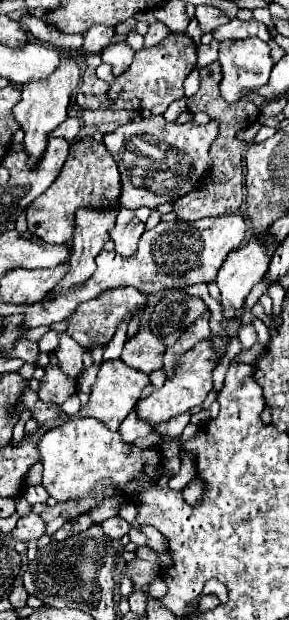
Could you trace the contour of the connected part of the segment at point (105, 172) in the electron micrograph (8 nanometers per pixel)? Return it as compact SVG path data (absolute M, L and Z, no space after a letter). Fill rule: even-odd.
M79 140L71 144L67 162L57 180L31 206L27 206L29 232L49 244L67 244L75 224L75 210L79 206L117 206L119 200L119 172L113 158L107 154L103 142Z

